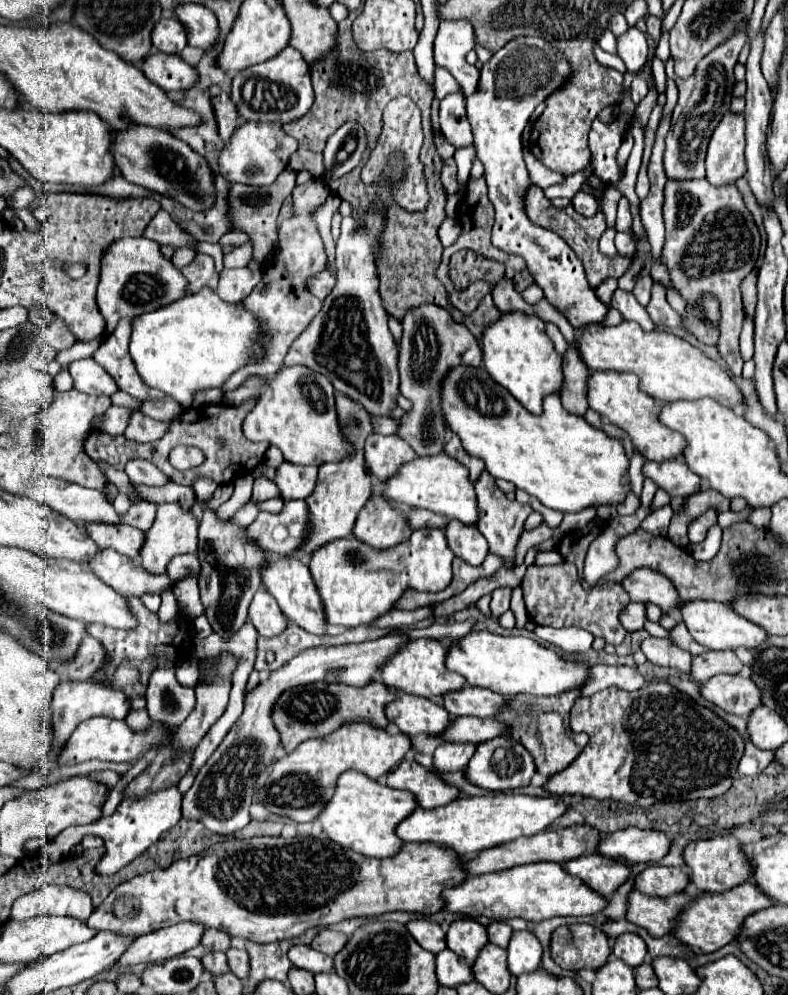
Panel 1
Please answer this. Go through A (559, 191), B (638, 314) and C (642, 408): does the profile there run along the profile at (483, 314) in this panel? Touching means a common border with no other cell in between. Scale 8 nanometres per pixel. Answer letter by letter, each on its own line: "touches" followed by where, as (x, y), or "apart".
A: apart
B: apart
C: apart

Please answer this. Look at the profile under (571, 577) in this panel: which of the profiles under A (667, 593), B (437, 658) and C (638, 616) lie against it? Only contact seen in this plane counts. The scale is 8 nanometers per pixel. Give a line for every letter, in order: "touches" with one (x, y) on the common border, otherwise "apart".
A: touches (626, 591)
B: apart
C: touches (620, 621)

